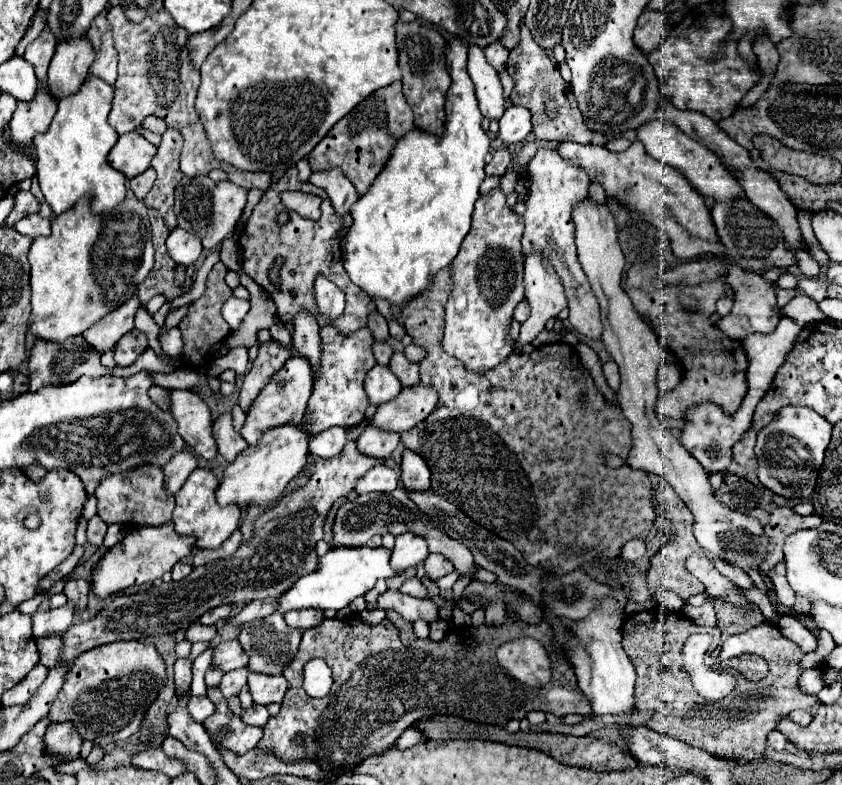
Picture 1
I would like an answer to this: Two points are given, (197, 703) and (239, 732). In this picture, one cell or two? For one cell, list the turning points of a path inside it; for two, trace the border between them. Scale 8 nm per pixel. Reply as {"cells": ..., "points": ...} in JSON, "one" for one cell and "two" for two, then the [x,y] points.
{"cells":"two","points":[[203,723],[205,720],[207,720],[207,718],[209,718],[209,716],[212,716],[216,710],[215,703],[206,695]]}

